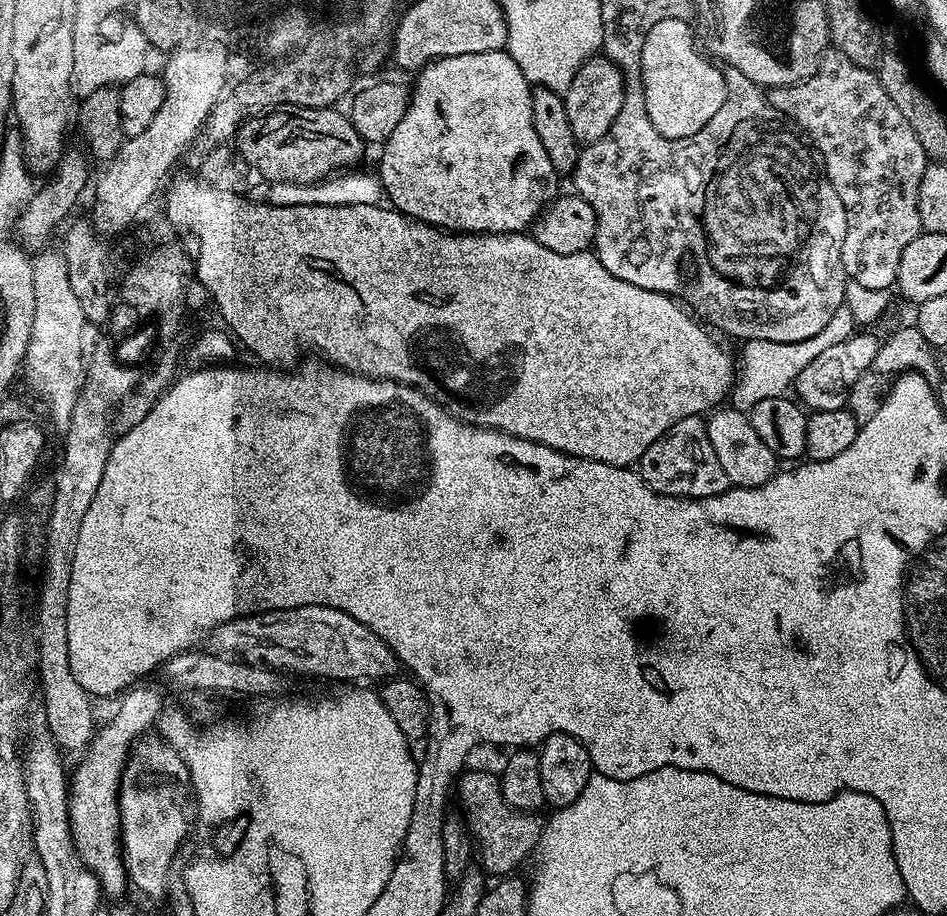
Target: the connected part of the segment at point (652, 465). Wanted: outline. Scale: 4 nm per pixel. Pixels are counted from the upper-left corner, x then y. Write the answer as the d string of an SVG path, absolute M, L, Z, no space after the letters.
M703 415L682 418L682 422L674 422L666 434L659 436L642 454L638 462L638 471L646 486L660 496L683 496L690 500L701 500L707 496L717 496L728 489L729 482L726 470L718 462L718 454L714 454L714 446L710 446L710 434Z

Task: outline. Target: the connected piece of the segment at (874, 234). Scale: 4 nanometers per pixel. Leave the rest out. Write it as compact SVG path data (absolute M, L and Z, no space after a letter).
M835 50L825 55L819 70L810 78L797 84L767 89L766 97L770 106L774 106L774 110L782 113L784 119L806 137L836 197L846 210L848 229L846 238L842 238L840 251L840 264L845 277L869 290L888 292L895 285L902 250L906 250L906 246L910 246L910 242L914 242L922 231L918 214L918 186L930 161L914 130L910 130L910 122L906 122L902 110L894 106L890 94L882 90L882 82L873 69L858 66L850 62L846 54Z

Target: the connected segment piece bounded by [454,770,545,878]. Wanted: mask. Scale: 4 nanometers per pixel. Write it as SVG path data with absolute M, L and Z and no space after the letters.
M465 771L459 777L454 792L460 795L459 807L467 819L468 830L478 845L478 856L484 859L483 871L492 878L503 878L517 871L516 867L537 851L544 835L545 821L531 812L519 812L510 807L500 789L497 773Z

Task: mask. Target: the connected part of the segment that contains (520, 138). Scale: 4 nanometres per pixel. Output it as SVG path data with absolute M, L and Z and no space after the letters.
M507 51L487 52L486 54L454 54L446 58L438 58L425 64L415 73L416 81L410 84L408 107L402 114L401 121L390 134L388 141L382 145L384 152L380 156L380 172L378 179L383 195L387 203L401 212L403 216L409 216L412 220L421 220L423 224L445 232L524 232L531 229L536 217L540 215L544 205L553 199L557 191L554 169L550 158L546 158L546 150L542 150L542 142L538 142L538 134L532 125L532 89L528 79L518 70L518 64L514 58L508 56Z

